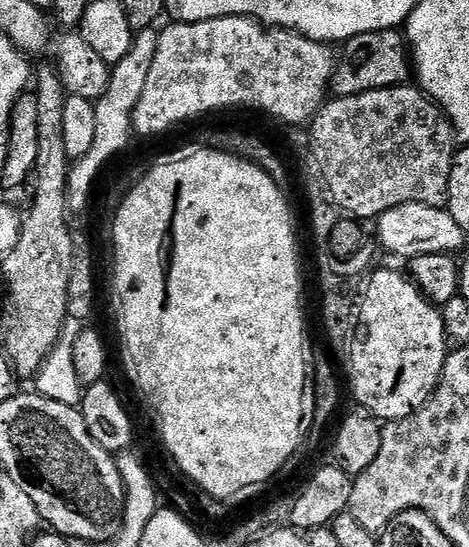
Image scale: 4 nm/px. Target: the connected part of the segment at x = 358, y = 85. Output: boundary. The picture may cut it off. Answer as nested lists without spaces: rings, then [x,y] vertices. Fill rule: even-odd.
[[[391,28],[358,34],[343,41],[332,70],[330,92],[333,97],[353,96],[370,90],[399,88],[410,80],[410,45],[403,31]],[[409,76],[409,80],[408,80]]]

